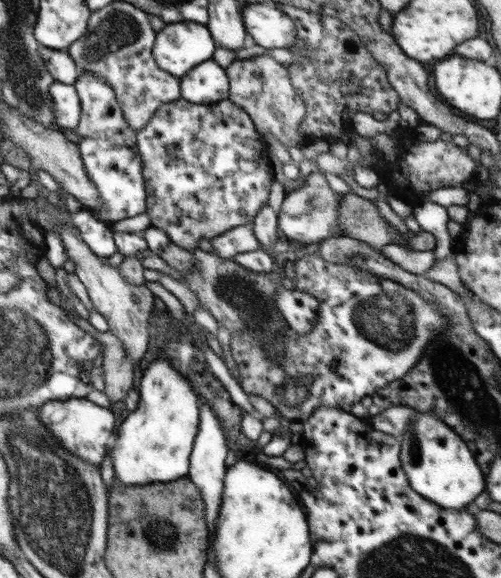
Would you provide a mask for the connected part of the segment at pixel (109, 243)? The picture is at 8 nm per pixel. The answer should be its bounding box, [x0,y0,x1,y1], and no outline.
[72,209,117,257]

